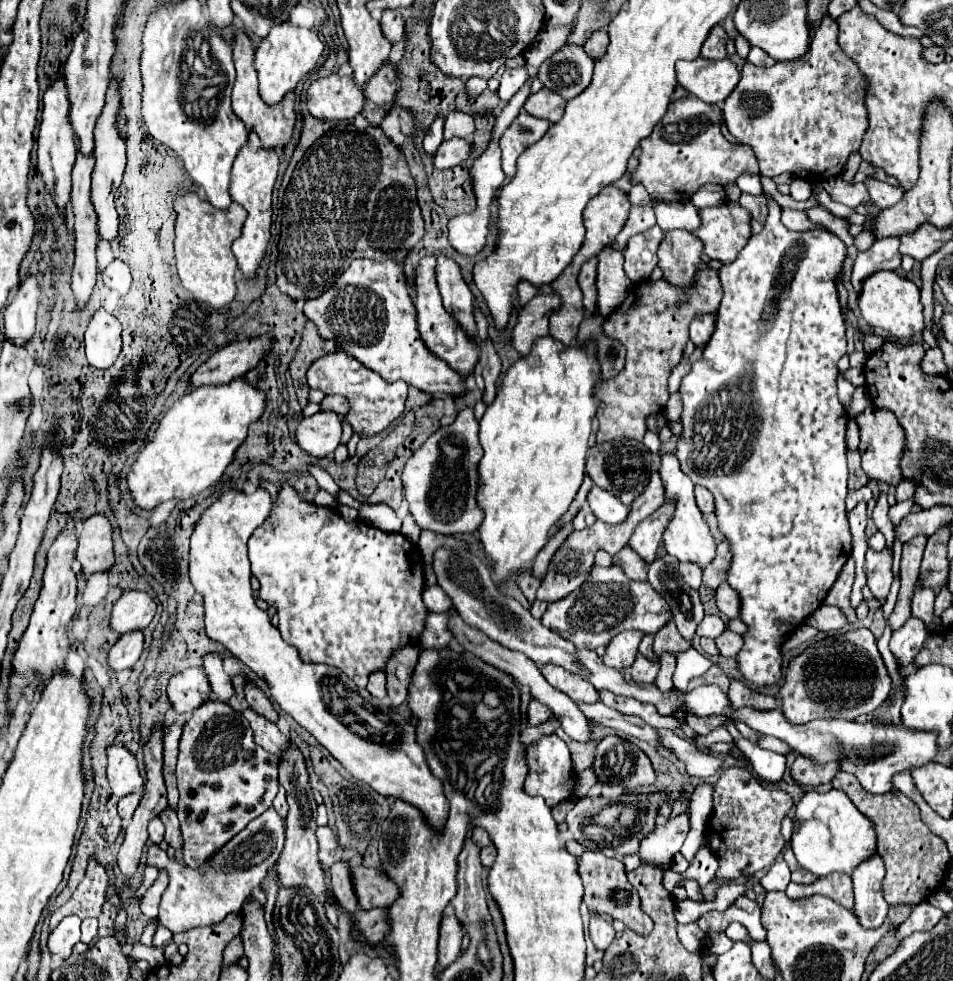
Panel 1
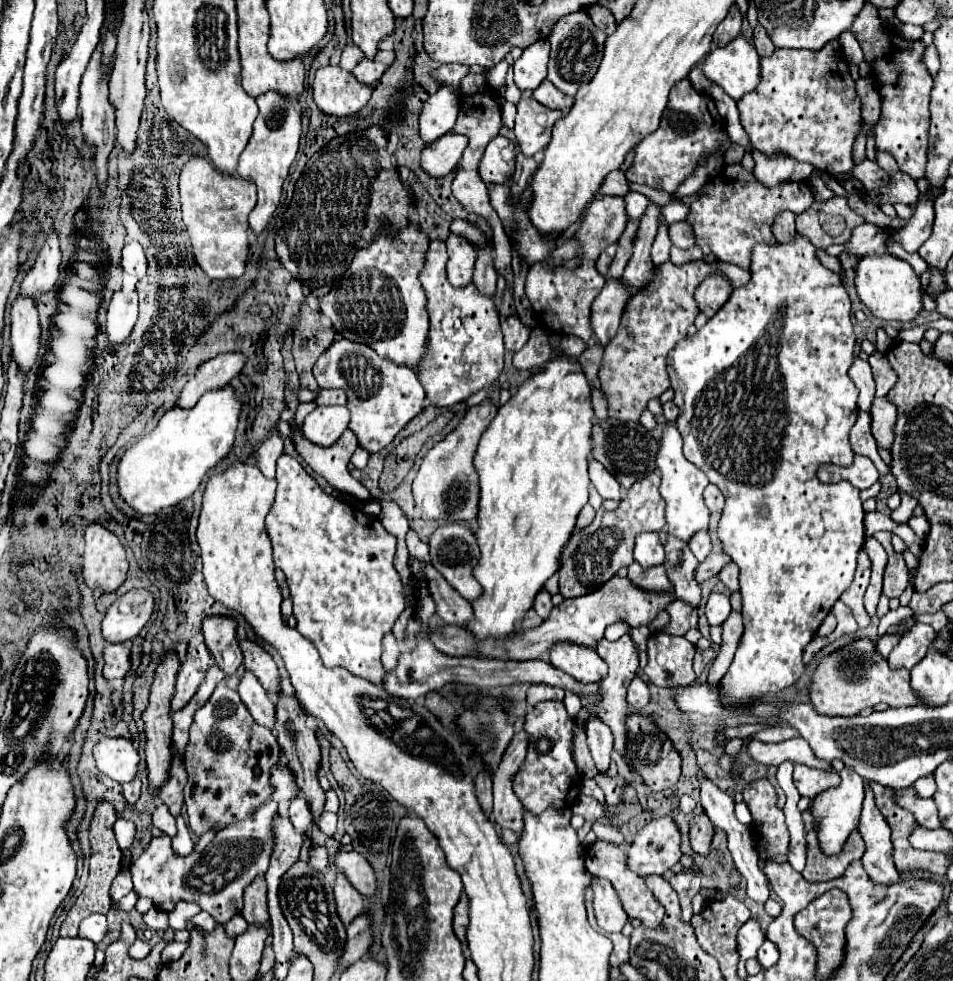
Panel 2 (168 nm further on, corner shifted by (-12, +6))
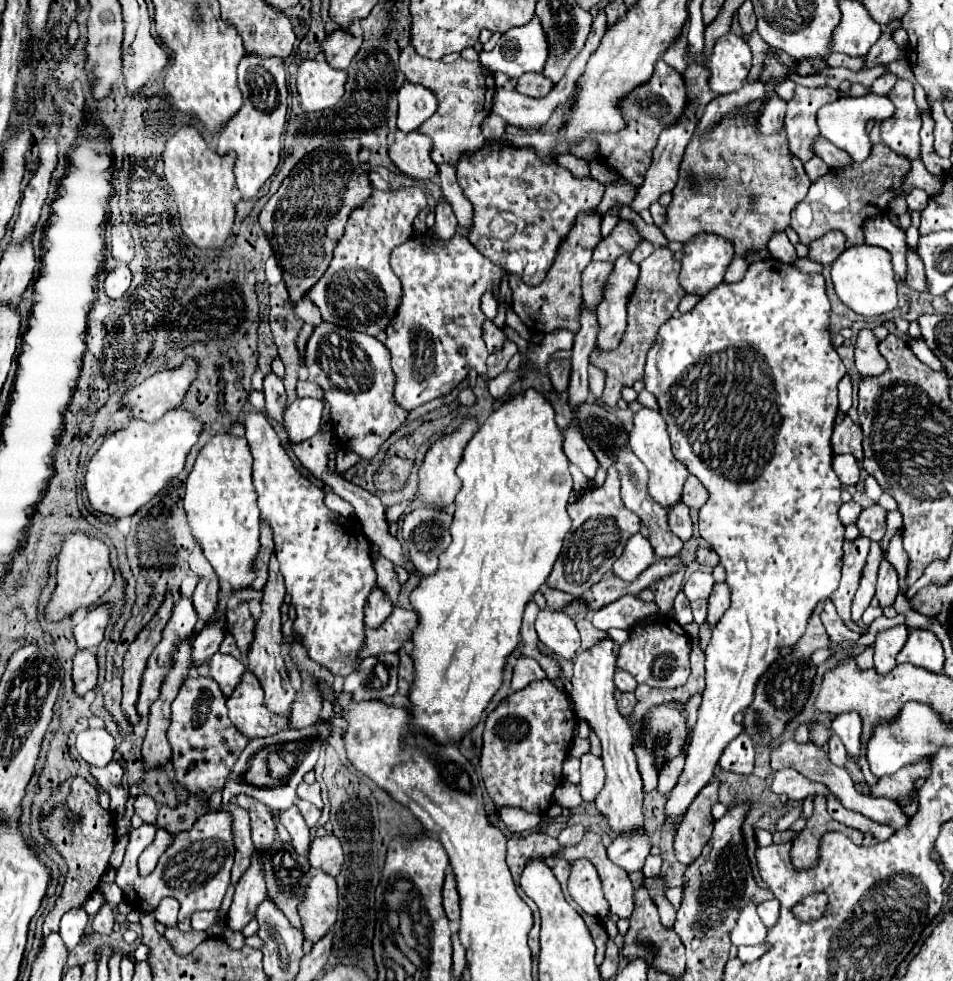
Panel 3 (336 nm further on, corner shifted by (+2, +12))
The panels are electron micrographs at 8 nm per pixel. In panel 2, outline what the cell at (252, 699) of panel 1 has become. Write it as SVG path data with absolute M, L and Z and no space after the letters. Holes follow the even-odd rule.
M240 640L240 648L242 648L242 654L244 654L244 664L246 664L246 670L254 672L256 678L260 680L260 684L264 686L264 690L268 694L278 694L280 690L280 676L278 676L278 668L276 668L276 662L274 658L254 640Z

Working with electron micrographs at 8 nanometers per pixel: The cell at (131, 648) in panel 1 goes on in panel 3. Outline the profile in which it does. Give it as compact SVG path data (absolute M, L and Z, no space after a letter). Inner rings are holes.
M78 650L74 656L74 692L78 696L84 696L86 692L90 692L88 688L94 688L98 682L98 662L96 662L96 654L92 650Z

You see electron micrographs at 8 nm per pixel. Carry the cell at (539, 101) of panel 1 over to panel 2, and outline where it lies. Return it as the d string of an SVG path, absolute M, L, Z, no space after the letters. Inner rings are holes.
M550 80L542 82L536 90L534 90L534 98L544 104L546 108L560 108L560 110L568 110L572 106L572 96L562 94Z

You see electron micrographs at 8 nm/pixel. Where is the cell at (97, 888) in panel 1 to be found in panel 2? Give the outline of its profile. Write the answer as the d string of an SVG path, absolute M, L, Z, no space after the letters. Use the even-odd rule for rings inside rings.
M100 800L98 806L96 806L96 810L94 810L94 816L92 816L92 822L90 822L90 830L88 830L90 832L90 846L92 846L90 876L88 876L84 892L76 898L76 902L70 908L66 920L62 922L60 936L74 938L78 934L78 924L80 924L82 918L86 918L90 914L108 914L108 910L110 910L110 884L116 878L116 874L120 872L120 868L122 868L122 852L118 848L118 842L116 842L114 830L112 830L116 818L118 818L116 808L110 802Z

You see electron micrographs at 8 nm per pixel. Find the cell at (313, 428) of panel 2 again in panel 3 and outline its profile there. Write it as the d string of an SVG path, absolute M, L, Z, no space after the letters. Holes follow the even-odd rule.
M298 398L284 412L284 426L290 442L304 442L320 430L324 402L316 398Z

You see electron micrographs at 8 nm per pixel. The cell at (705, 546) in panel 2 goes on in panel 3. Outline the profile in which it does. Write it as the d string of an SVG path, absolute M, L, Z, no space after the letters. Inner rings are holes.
M680 504L676 508L672 508L672 512L668 512L668 524L670 530L682 540L688 542L694 536L694 526L692 526L692 518L690 518L690 510L686 504Z

